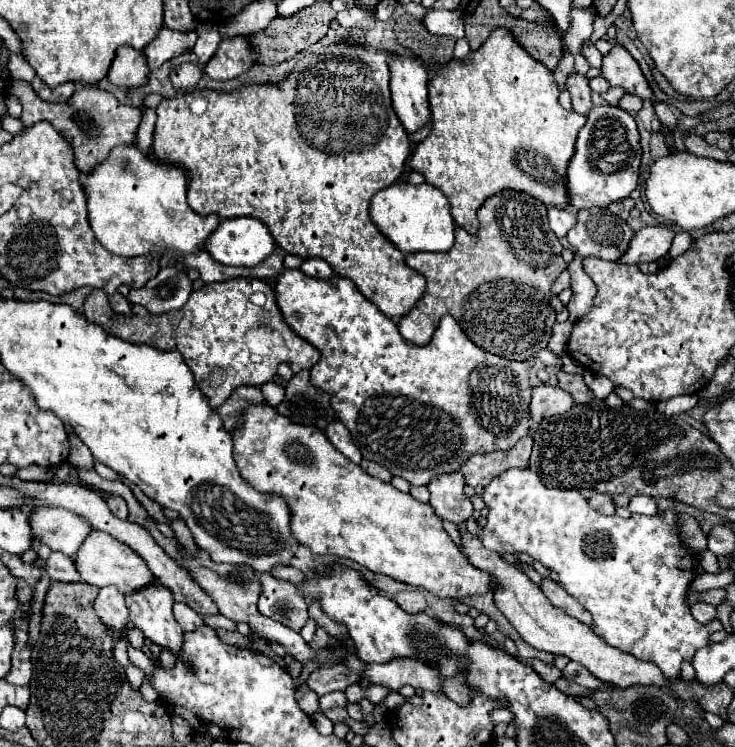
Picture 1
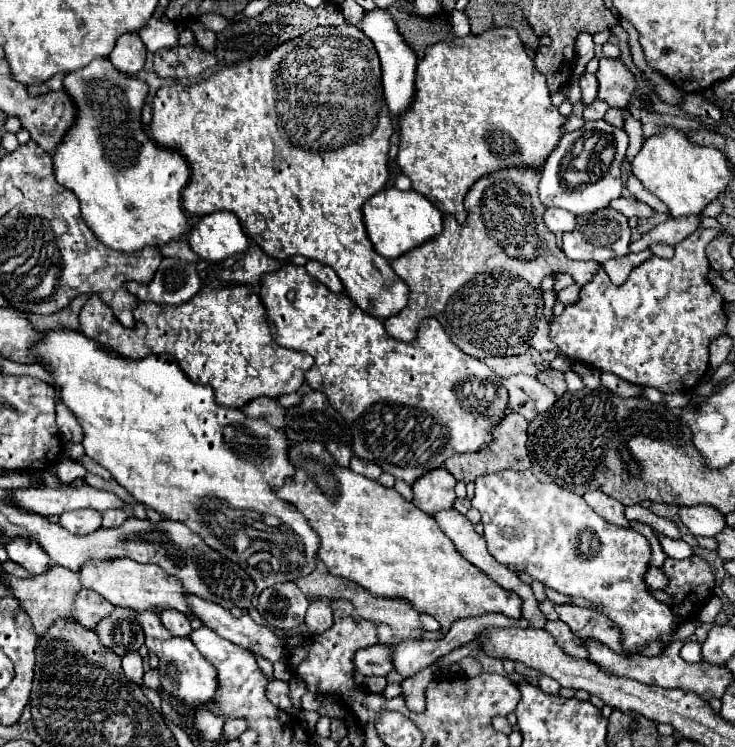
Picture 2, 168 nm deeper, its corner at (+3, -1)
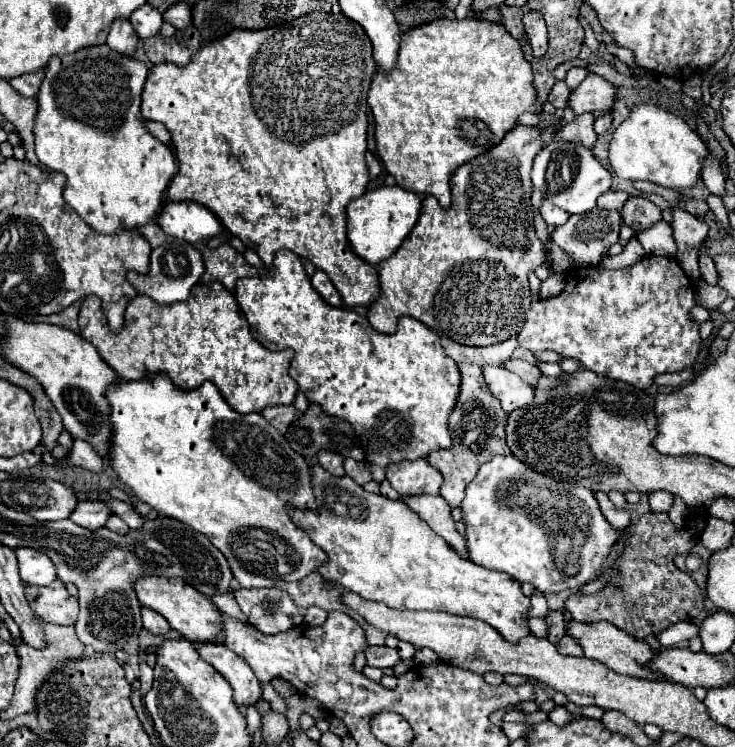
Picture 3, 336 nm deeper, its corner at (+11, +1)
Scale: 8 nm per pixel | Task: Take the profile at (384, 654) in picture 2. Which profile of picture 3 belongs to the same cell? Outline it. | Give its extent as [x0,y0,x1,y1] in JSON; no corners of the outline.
[366,646,400,668]

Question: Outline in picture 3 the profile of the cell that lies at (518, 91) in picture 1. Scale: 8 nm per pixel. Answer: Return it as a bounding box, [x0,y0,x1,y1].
[368,18,542,210]

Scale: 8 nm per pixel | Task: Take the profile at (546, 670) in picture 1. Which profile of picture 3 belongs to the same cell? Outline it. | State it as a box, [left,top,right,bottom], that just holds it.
[548,706,572,726]

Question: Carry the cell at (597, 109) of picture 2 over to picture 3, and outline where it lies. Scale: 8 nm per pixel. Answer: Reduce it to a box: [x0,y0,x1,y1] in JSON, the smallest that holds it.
[554,114,596,146]

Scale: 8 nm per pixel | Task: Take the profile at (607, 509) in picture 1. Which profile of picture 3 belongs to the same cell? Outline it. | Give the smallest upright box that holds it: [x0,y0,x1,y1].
[594,492,630,530]

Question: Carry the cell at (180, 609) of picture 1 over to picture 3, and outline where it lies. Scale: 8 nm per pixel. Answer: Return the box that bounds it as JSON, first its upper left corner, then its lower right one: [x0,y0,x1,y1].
[142,608,172,634]

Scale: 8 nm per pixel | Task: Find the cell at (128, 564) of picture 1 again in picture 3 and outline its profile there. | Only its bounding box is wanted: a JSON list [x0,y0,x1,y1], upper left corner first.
[134,576,222,642]

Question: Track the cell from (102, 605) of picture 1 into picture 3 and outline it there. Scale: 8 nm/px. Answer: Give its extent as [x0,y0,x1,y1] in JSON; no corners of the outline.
[26,580,78,624]

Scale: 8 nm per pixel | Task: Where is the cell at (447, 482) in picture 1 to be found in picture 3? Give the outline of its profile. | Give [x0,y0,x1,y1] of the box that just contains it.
[386,460,442,496]

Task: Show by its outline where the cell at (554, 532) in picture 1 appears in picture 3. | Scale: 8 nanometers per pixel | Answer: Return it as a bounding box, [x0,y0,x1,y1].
[460,456,620,594]

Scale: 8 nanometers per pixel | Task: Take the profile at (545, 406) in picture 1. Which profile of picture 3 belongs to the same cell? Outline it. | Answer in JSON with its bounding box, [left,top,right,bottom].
[482,366,534,414]

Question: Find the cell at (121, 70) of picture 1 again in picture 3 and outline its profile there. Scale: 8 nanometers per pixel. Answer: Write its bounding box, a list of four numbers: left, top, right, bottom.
[106,18,138,56]

